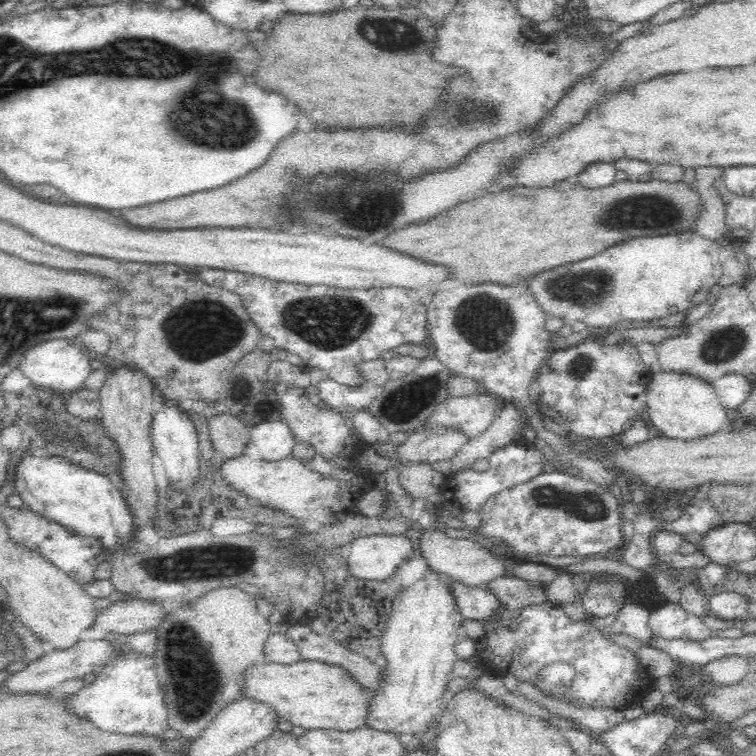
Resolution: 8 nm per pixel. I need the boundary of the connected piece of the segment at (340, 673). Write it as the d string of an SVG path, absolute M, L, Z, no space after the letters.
M302 660L294 666L266 662L264 666L248 670L246 682L246 698L258 698L260 702L274 706L284 722L306 730L360 730L368 724L372 698L378 694L376 688L360 684L354 676L350 678L342 666L314 660Z

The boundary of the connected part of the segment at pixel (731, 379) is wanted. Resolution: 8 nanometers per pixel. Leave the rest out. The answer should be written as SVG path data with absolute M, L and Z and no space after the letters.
M724 374L724 378L718 378L716 382L710 382L714 386L714 392L722 406L730 412L736 412L752 394L754 382L746 380L742 374Z

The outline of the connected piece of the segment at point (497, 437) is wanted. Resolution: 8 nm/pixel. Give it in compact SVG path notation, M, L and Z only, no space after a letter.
M504 402L502 410L498 412L498 418L488 426L488 430L474 436L452 458L450 474L458 474L462 470L472 470L476 460L490 458L498 448L516 442L518 440L516 436L520 432L520 420L522 420L522 414L518 412L518 408L512 402Z

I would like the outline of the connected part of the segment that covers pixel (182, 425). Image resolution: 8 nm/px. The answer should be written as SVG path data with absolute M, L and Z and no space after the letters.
M164 404L160 408L160 412L156 412L152 416L150 438L152 438L152 446L158 452L158 458L162 460L162 464L166 468L170 486L180 490L198 478L198 432L190 420L190 412L182 410L180 406Z

